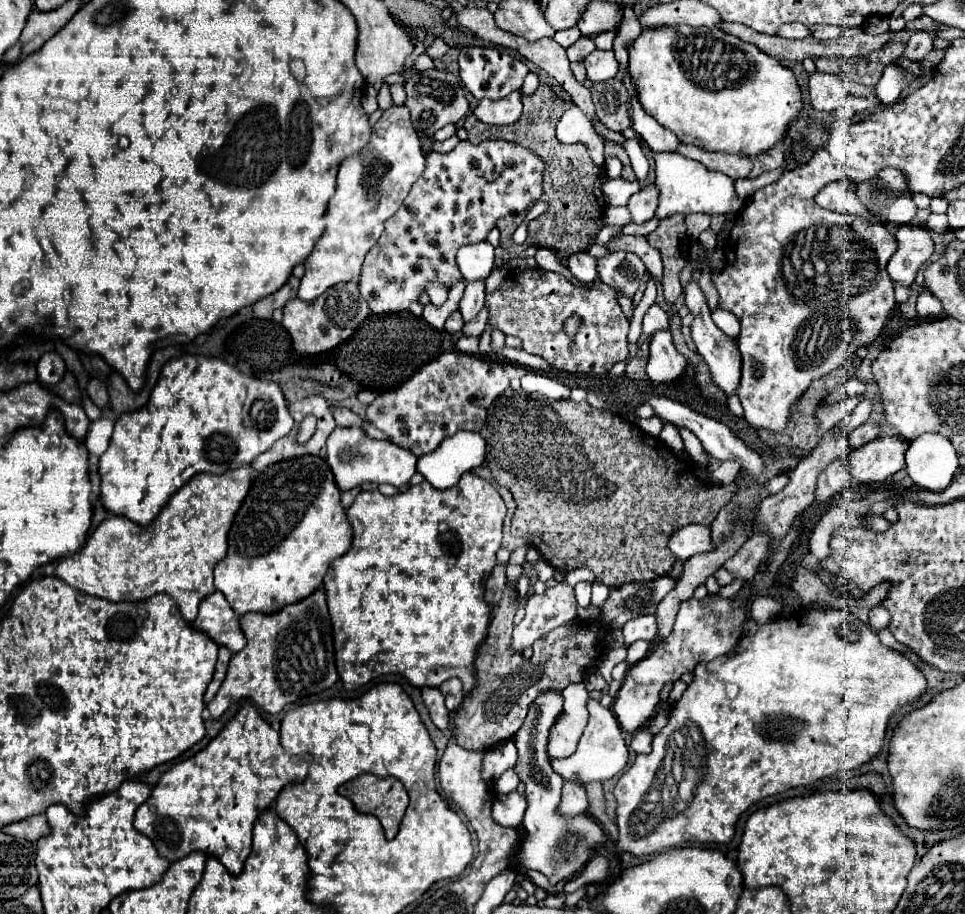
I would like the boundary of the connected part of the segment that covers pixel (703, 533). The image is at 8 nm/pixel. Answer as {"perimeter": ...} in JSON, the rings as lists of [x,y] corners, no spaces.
{"perimeter":[[[686,525],[670,537],[668,547],[678,559],[688,559],[696,553],[708,553],[714,551],[710,533],[710,525]]]}

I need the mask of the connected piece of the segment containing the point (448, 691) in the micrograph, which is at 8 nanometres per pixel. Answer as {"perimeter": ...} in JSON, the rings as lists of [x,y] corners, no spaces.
{"perimeter":[[[450,679],[450,681],[444,681],[440,687],[438,687],[446,699],[446,709],[448,711],[456,711],[464,699],[464,691],[462,691],[462,683],[458,679]]]}

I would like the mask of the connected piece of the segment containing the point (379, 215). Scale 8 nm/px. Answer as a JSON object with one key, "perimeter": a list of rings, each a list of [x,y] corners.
{"perimeter":[[[404,105],[390,107],[374,123],[368,145],[358,155],[340,163],[336,191],[330,197],[324,215],[326,229],[310,257],[304,261],[306,273],[300,281],[298,299],[314,301],[328,287],[340,281],[358,279],[366,253],[376,245],[384,231],[384,221],[400,209],[410,187],[424,171],[424,165],[426,159],[420,149],[420,139],[414,133],[410,111]]]}

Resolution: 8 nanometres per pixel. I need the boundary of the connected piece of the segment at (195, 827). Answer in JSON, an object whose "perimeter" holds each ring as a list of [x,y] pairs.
{"perimeter":[[[244,701],[238,715],[230,723],[226,723],[226,727],[208,743],[206,749],[182,763],[176,763],[160,777],[148,801],[138,807],[134,827],[142,835],[146,835],[156,847],[158,855],[166,857],[170,863],[194,851],[202,851],[210,857],[216,857],[228,869],[228,873],[240,875],[244,869],[244,861],[248,859],[252,849],[252,829],[260,813],[270,809],[270,805],[286,785],[304,781],[306,771],[308,763],[296,761],[290,753],[286,753],[280,745],[278,733],[260,717],[254,705]]]}

